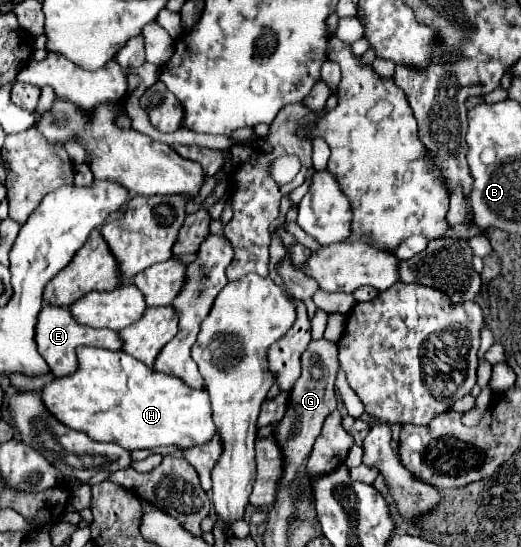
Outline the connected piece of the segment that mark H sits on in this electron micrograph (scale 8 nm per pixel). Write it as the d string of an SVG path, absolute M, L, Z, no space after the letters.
M78 347L78 371L66 377L56 377L40 389L44 407L66 427L84 431L94 441L118 443L126 449L154 449L160 445L178 445L180 449L202 445L216 435L212 423L212 409L206 391L194 391L170 375L158 375L158 371L138 363L124 351L106 351L94 347Z

